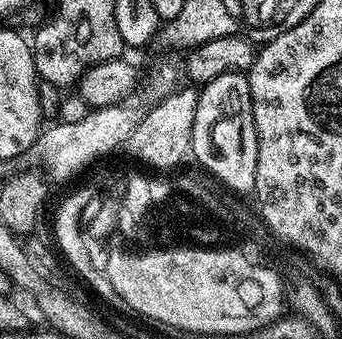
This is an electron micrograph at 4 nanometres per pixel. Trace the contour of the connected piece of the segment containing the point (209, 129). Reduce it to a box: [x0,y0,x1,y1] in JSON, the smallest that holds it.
[191,72,257,196]

